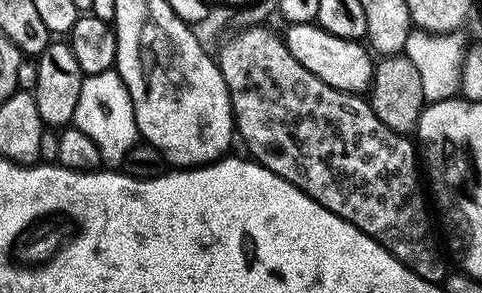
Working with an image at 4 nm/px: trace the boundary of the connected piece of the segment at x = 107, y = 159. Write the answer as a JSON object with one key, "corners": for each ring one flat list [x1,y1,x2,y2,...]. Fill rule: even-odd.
{"corners":[[116,70,85,76,85,84,79,86,79,103,75,105,72,127,87,134,95,142,106,165,124,165,129,151,139,143,139,133,131,94]]}

